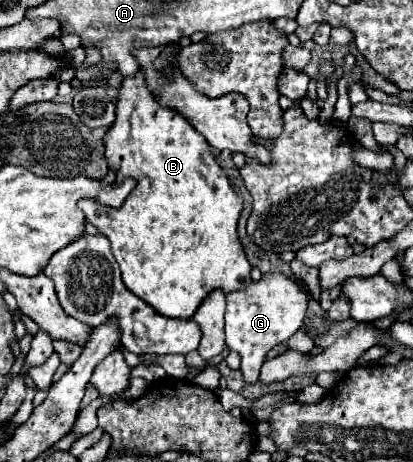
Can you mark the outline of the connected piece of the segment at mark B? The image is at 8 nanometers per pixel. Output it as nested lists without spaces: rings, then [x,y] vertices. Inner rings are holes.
[[[138,72],[134,78],[124,78],[122,86],[118,88],[118,96],[116,120],[104,138],[106,160],[110,168],[118,170],[116,182],[130,176],[138,184],[122,208],[106,208],[90,200],[80,202],[80,208],[86,214],[86,220],[112,242],[112,252],[120,264],[126,288],[162,316],[188,320],[212,290],[222,290],[228,294],[250,284],[252,266],[236,232],[242,212],[242,194],[210,154],[210,144],[206,138],[202,138],[202,134],[198,134],[194,126],[186,122],[186,118],[174,110],[162,108],[156,102],[144,82],[142,72]]]

